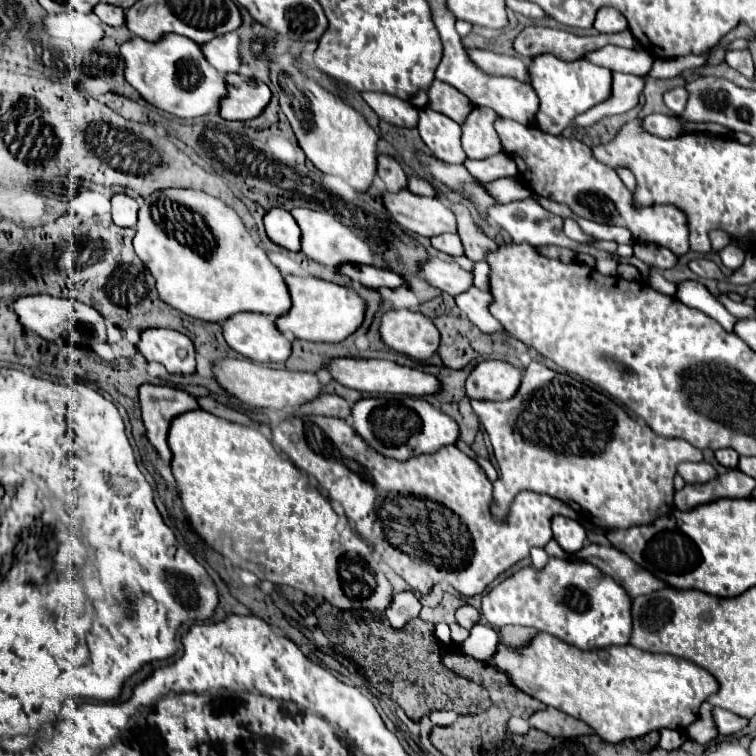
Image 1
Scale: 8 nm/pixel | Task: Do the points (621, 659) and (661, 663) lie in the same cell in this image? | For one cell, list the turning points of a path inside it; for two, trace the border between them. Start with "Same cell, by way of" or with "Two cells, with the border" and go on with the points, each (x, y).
Same cell, by way of (629, 662)

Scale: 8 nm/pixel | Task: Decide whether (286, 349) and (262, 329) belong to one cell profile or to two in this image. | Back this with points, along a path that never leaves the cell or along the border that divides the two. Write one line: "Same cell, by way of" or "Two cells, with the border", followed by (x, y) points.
Same cell, by way of (273, 339)

